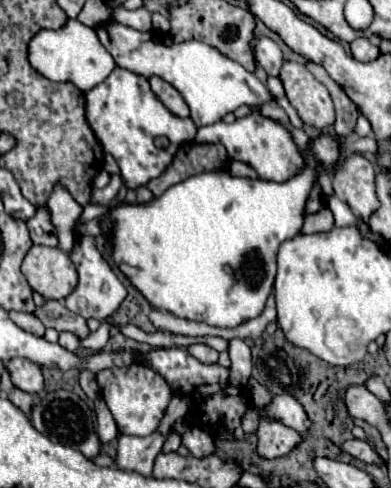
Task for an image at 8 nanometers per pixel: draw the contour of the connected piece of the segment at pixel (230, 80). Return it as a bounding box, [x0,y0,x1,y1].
[96,22,272,126]

